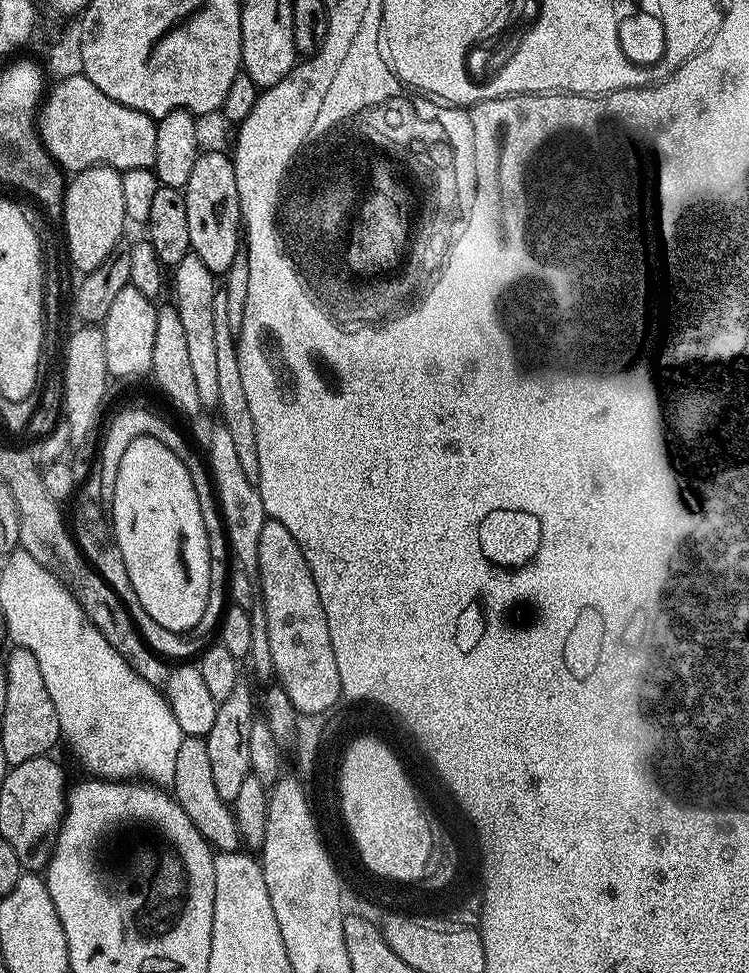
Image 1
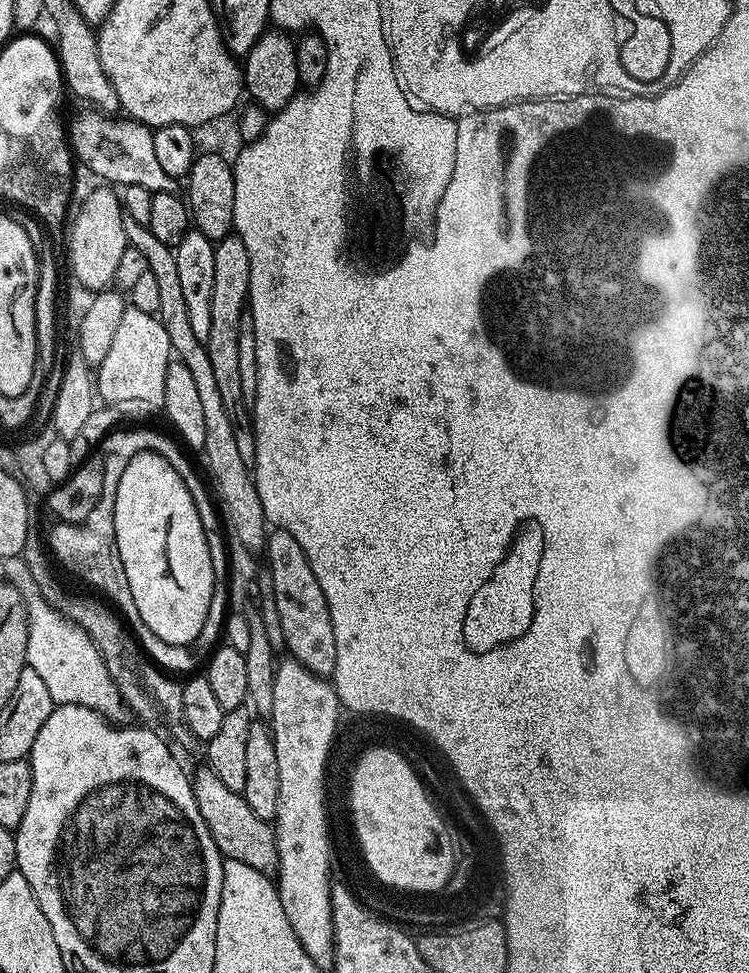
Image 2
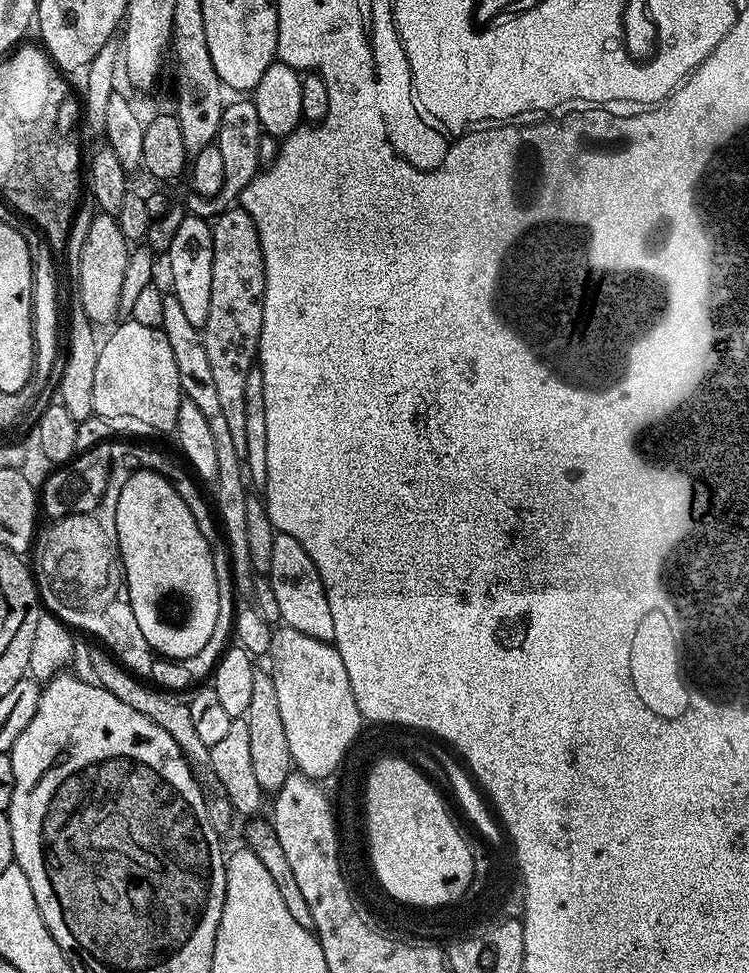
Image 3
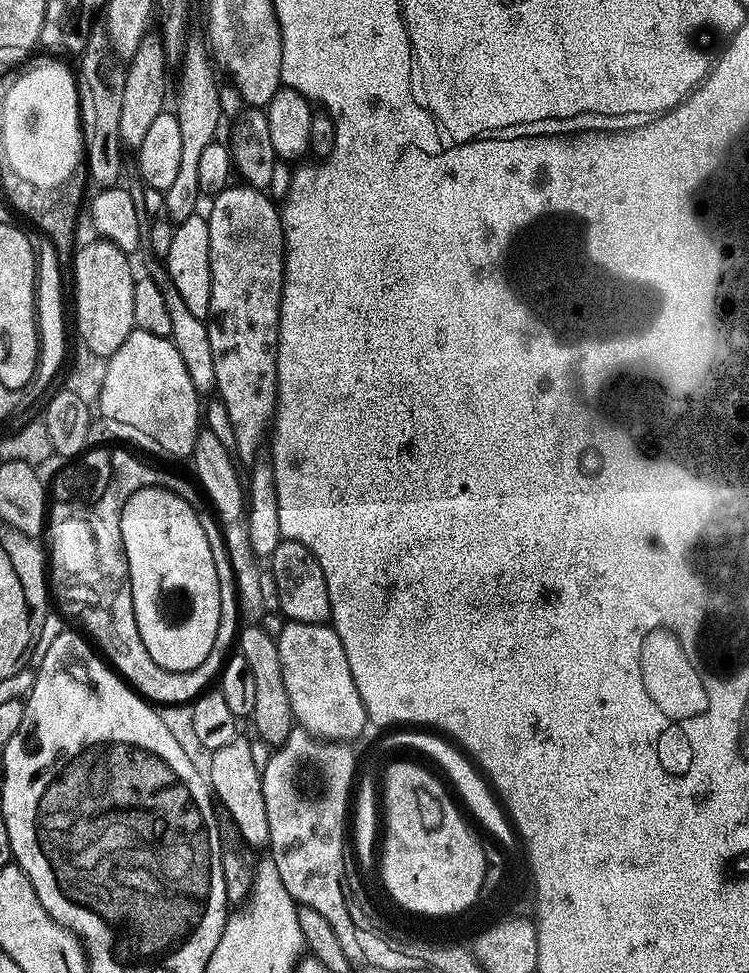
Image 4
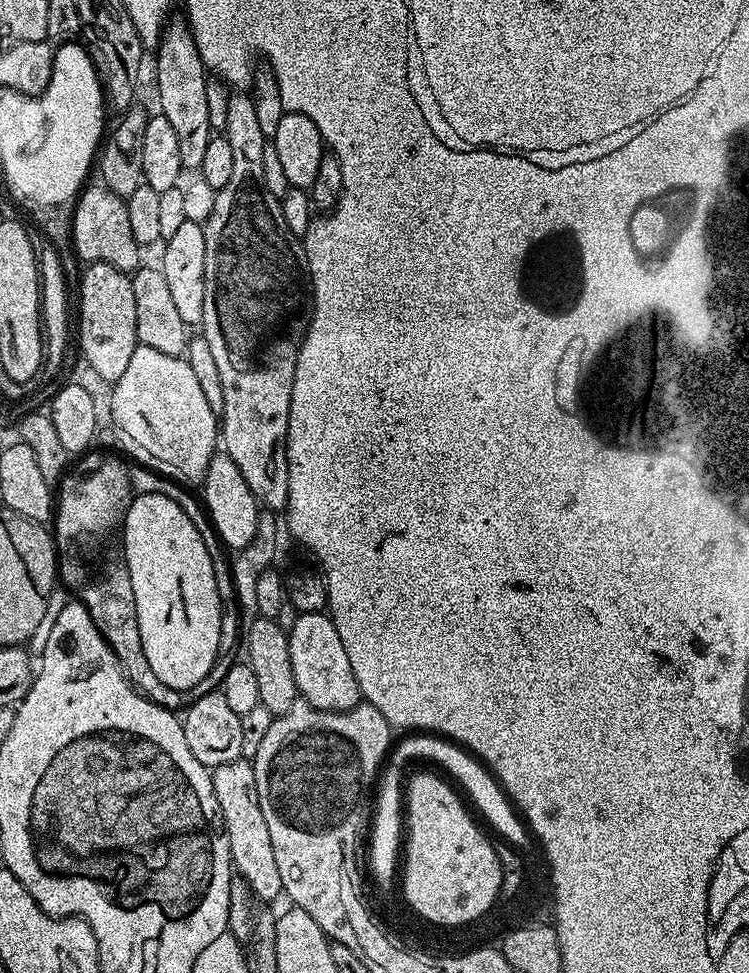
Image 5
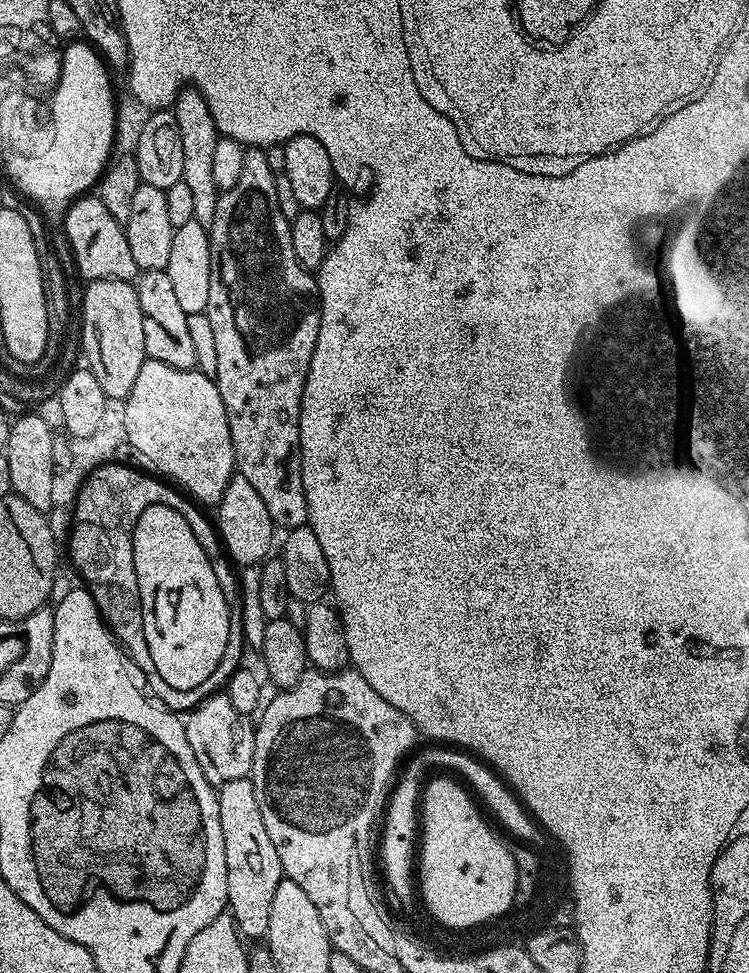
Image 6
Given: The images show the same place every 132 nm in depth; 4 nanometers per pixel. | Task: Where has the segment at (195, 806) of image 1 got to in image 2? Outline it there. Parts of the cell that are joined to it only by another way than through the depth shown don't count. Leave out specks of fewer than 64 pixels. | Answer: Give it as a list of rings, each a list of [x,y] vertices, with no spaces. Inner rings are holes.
[[[201,768],[197,776],[191,777],[194,802],[198,802],[198,814],[202,814],[202,822],[206,822],[206,830],[210,830],[210,838],[214,838],[220,855],[225,860],[242,862],[262,875],[271,877],[278,869],[278,850],[273,825],[258,818],[258,814],[254,814],[250,806],[246,806],[243,795],[230,790],[230,786],[225,786],[211,768]]]

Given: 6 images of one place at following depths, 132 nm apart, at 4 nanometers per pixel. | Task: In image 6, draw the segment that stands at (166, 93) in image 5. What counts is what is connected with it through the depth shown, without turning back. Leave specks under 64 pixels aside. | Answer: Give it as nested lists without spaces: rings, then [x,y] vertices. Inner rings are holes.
[[[183,89],[176,97],[172,111],[178,121],[182,139],[182,180],[192,191],[194,203],[194,220],[204,228],[211,228],[214,220],[214,210],[219,200],[219,188],[214,182],[213,159],[215,147],[220,139],[217,124],[210,114],[209,104],[204,96],[195,89]]]

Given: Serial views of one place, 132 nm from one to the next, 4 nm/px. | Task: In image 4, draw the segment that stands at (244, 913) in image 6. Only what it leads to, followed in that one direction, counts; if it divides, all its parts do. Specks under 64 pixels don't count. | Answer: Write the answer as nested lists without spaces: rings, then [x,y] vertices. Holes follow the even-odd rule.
[[[243,738],[232,740],[226,746],[211,749],[208,760],[208,780],[212,783],[212,792],[220,799],[225,808],[227,819],[238,826],[238,834],[253,850],[263,849],[270,838],[270,822],[266,822],[266,802],[262,798],[261,765],[256,764],[252,748]]]

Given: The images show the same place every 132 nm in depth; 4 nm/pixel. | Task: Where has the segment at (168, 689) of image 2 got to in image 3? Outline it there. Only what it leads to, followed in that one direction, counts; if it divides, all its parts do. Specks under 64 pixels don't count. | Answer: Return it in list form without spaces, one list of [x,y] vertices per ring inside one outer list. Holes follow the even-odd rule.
[[[92,647],[96,648],[92,648],[88,652],[88,668],[92,671],[91,679],[100,687],[110,690],[110,694],[114,694],[114,698],[126,702],[126,706],[138,710],[138,714],[146,714],[146,718],[150,718],[150,722],[162,726],[162,730],[166,730],[166,734],[170,734],[170,738],[174,738],[174,742],[180,747],[180,753],[184,755],[184,759],[190,766],[192,777],[202,790],[202,802],[206,802],[206,814],[210,818],[210,822],[218,830],[224,830],[224,827],[234,819],[230,794],[226,794],[218,774],[214,774],[214,762],[210,762],[209,748],[206,746],[206,742],[202,742],[198,738],[194,722],[190,719],[188,700],[180,697],[183,695],[177,694],[175,691],[161,690],[151,683],[141,680],[103,647]]]

